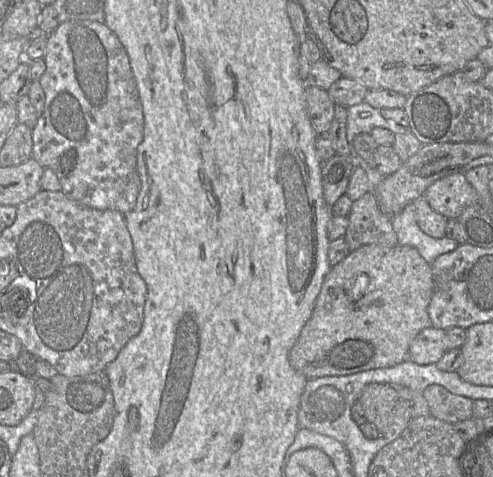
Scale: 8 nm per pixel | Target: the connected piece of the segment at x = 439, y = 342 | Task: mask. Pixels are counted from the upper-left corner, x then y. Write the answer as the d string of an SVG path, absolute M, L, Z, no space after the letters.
M425 328L412 340L408 359L419 365L435 364L446 353L446 330Z

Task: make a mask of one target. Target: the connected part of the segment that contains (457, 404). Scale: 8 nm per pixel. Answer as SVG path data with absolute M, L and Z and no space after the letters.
M429 385L424 391L430 414L445 422L455 424L472 418L473 400L449 392L441 385Z

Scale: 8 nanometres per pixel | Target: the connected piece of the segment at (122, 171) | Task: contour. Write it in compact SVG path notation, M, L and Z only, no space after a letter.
M71 20L60 23L48 37L44 61L46 70L39 82L45 93L45 106L43 113L38 117L35 127L32 129L31 158L36 160L43 168L51 169L60 182L61 191L77 203L98 210L116 210L123 215L132 211L140 191L140 178L137 172L137 149L143 140L144 115L137 84L124 46L104 22Z

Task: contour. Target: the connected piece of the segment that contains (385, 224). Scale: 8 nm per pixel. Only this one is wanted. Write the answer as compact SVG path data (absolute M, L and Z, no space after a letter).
M373 191L354 201L347 217L349 224L343 238L350 252L364 245L398 245L392 219L380 209Z

